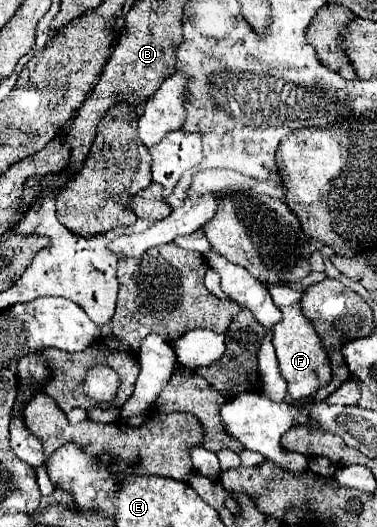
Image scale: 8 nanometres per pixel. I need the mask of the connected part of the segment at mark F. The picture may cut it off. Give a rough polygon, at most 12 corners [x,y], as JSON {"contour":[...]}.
{"contour":[[300,304],[272,328],[292,400],[332,380],[332,364]]}

